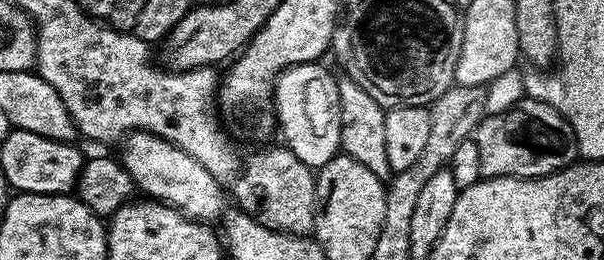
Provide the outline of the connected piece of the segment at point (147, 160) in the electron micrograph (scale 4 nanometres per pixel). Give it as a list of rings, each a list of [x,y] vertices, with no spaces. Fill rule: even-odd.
[[[133,132],[122,141],[121,147],[122,166],[144,197],[168,204],[192,220],[204,222],[215,222],[229,205],[228,197],[217,178],[213,178],[213,174],[209,174],[209,170],[205,170],[197,158],[185,154],[185,150],[176,148],[168,140],[154,136],[151,132]]]

